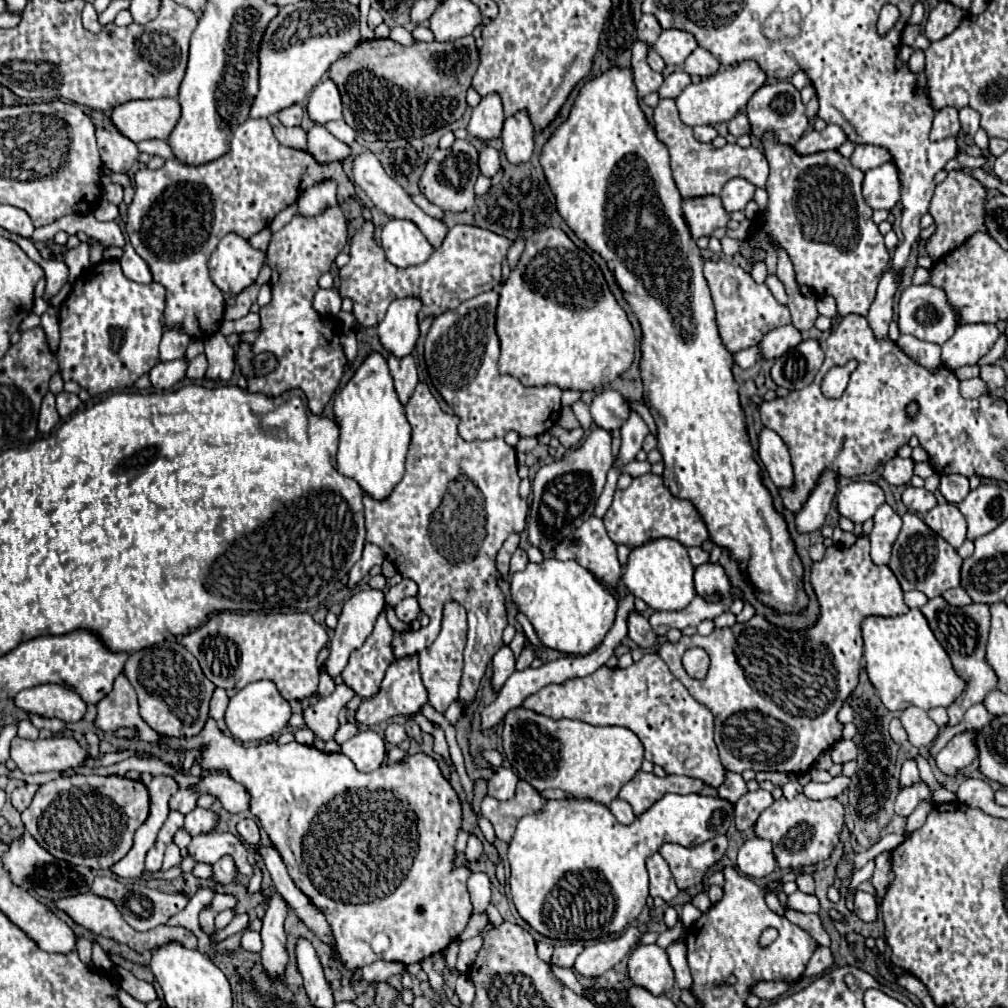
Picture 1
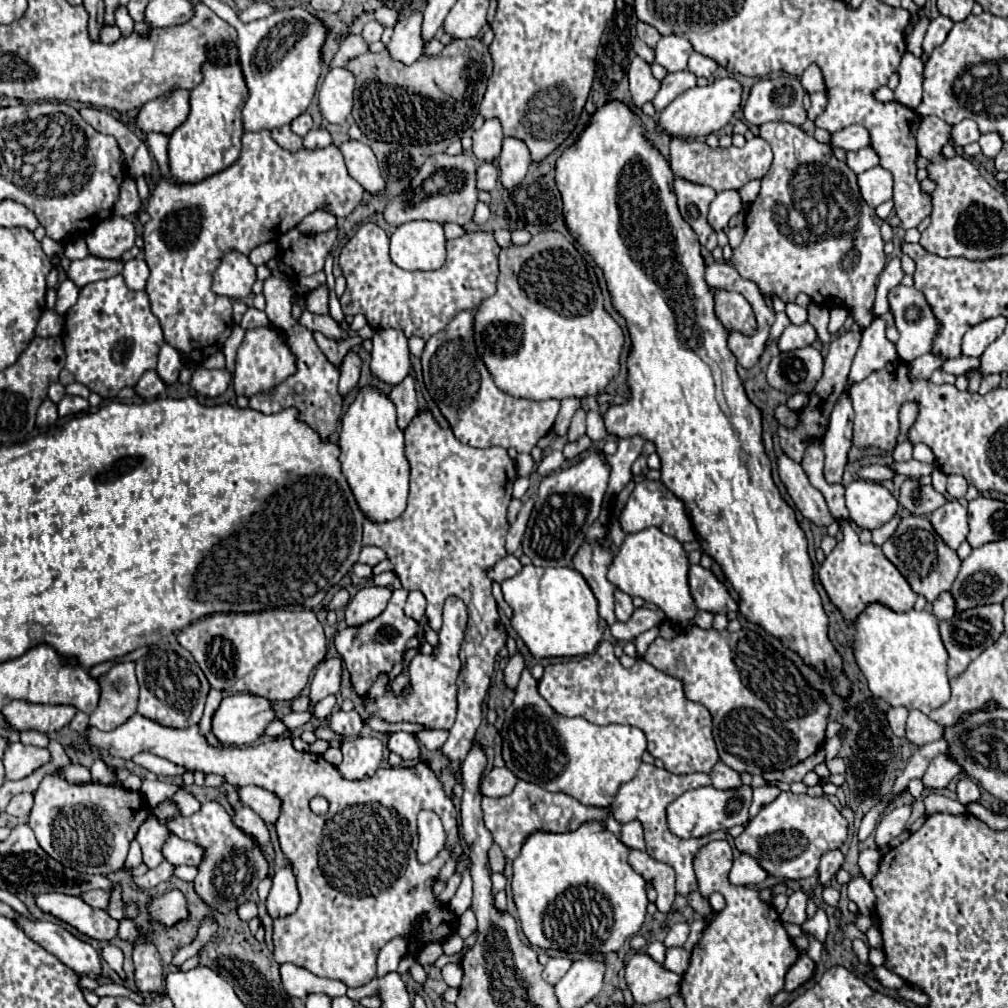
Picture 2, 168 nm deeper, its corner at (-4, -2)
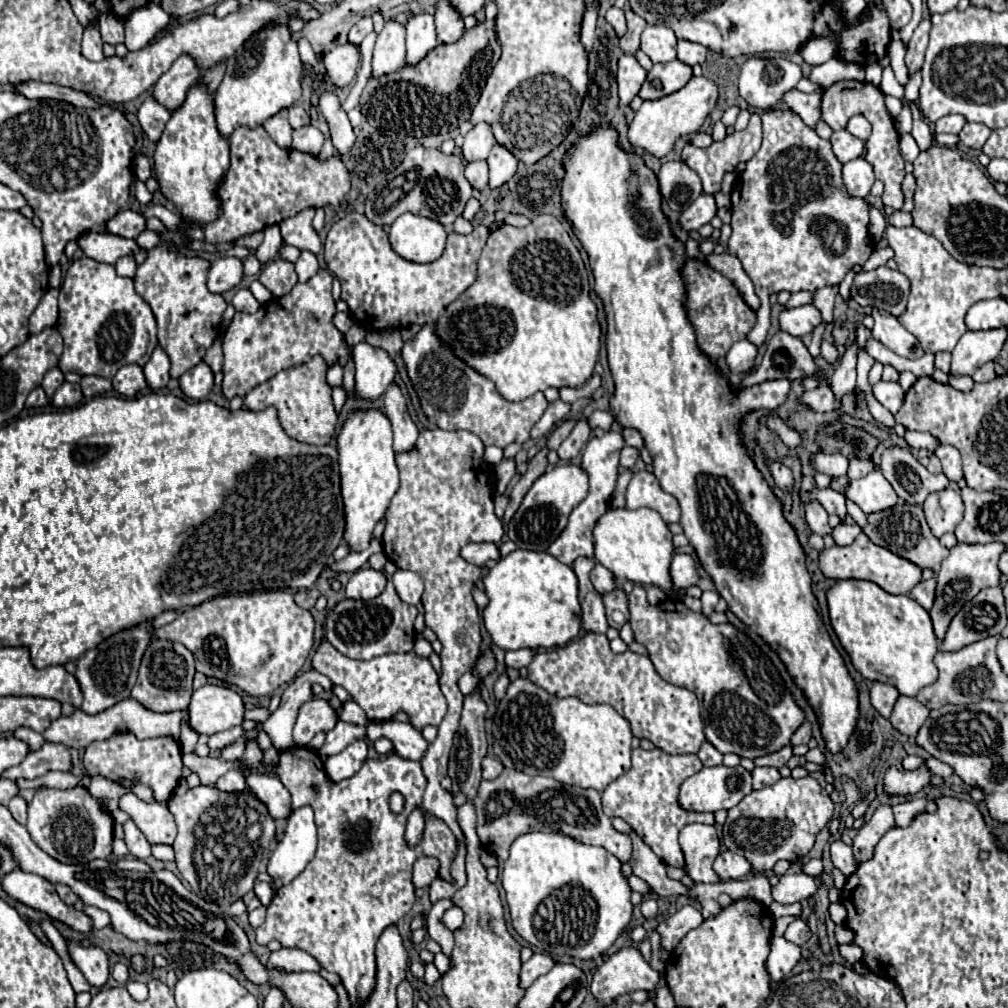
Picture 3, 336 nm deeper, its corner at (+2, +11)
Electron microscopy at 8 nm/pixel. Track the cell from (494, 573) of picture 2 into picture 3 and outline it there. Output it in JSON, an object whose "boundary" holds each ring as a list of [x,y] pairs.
{"boundary":[[[467,544],[461,550],[461,556],[469,564],[475,564],[475,566],[483,566],[487,560],[499,560],[501,558],[497,544]]]}

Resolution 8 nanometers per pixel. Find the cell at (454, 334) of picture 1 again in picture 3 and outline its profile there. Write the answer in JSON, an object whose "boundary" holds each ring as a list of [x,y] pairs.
{"boundary":[[[433,322],[421,326],[421,330],[405,342],[403,360],[427,418],[441,430],[469,430],[479,436],[485,446],[495,444],[505,448],[515,440],[527,442],[531,426],[543,416],[549,404],[543,392],[537,392],[521,402],[505,400],[487,376],[453,356],[453,350],[437,336],[437,332],[433,332]]]}

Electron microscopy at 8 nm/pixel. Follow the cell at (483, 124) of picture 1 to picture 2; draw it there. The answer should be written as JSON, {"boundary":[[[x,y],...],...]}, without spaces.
{"boundary":[[[495,119],[485,121],[483,127],[473,135],[473,155],[479,161],[493,163],[501,153],[501,143],[503,143],[503,133],[499,121]]]}

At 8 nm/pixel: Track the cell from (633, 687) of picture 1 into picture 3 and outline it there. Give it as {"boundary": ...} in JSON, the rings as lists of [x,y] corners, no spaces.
{"boundary":[[[587,634],[567,646],[539,652],[529,664],[529,680],[557,698],[577,696],[585,704],[609,704],[623,714],[637,738],[651,740],[667,754],[697,754],[705,742],[695,692],[661,680],[647,656],[631,650],[613,654],[605,634]]]}

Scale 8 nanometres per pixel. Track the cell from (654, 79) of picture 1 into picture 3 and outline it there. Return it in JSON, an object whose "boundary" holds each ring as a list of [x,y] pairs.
{"boundary":[[[623,54],[619,58],[619,72],[617,72],[617,84],[619,84],[619,104],[627,106],[641,90],[641,84],[645,82],[647,70],[637,62],[633,54]]]}

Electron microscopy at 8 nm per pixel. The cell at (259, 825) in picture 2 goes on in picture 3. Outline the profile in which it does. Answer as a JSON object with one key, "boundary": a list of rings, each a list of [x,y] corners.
{"boundary":[[[229,770],[225,776],[221,776],[215,784],[221,792],[247,792],[245,776],[237,770]]]}

